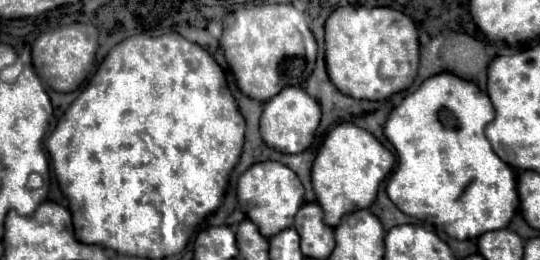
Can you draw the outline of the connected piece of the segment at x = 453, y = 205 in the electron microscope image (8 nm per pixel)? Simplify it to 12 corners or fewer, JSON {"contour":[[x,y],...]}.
{"contour":[[436,74],[384,126],[404,214],[458,240],[506,228],[512,168],[476,84]]}

